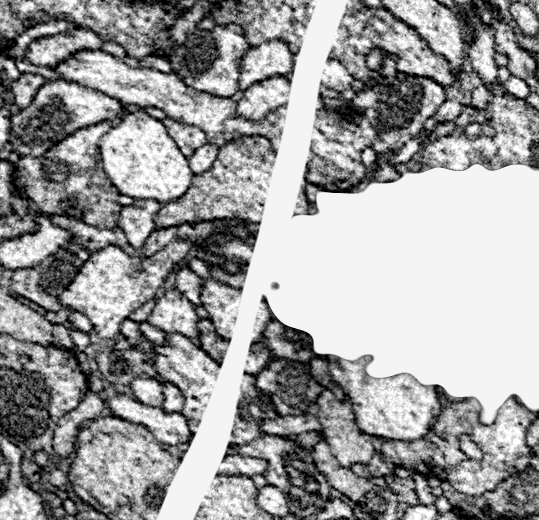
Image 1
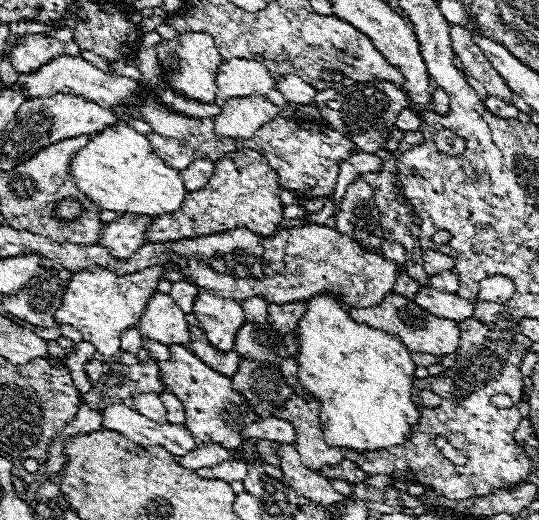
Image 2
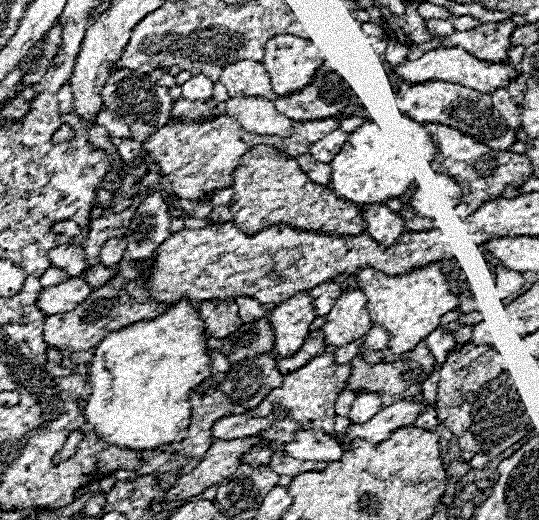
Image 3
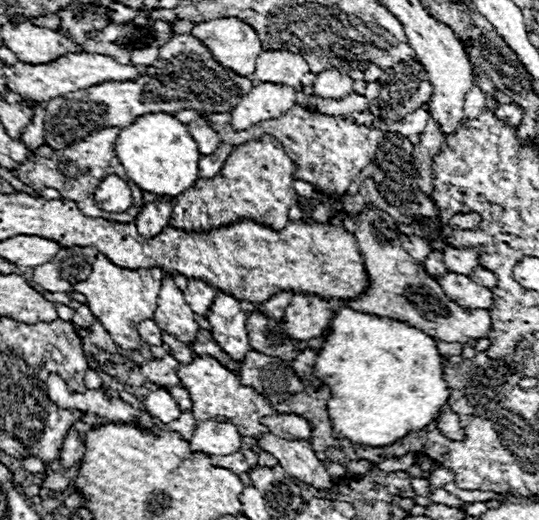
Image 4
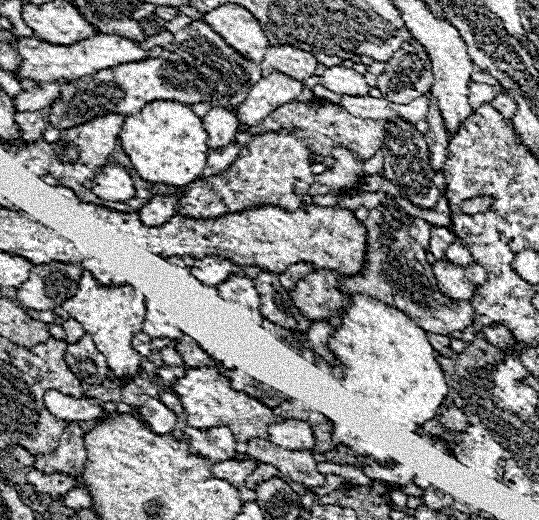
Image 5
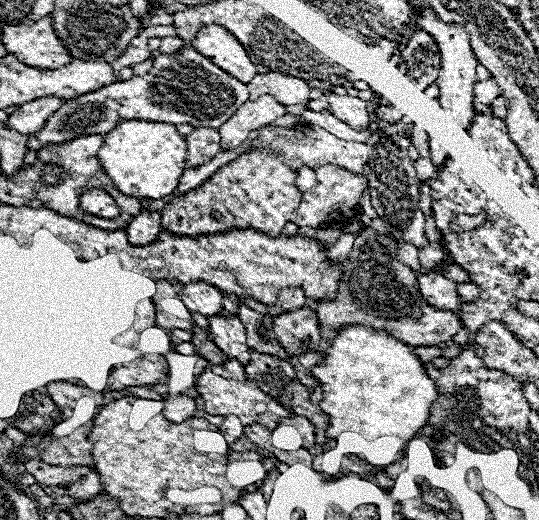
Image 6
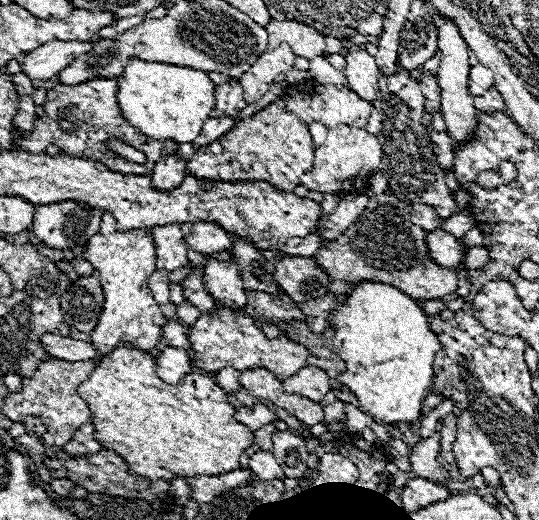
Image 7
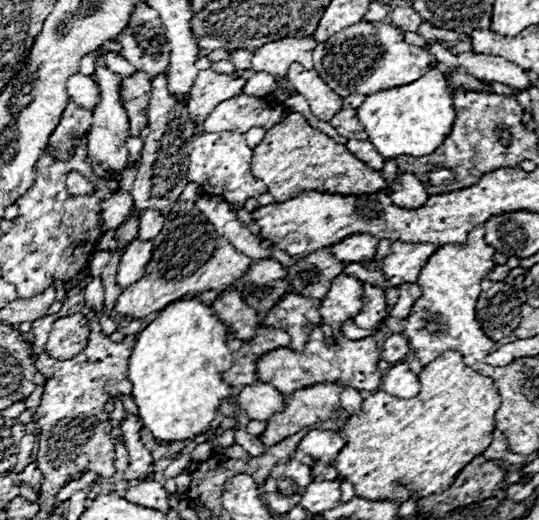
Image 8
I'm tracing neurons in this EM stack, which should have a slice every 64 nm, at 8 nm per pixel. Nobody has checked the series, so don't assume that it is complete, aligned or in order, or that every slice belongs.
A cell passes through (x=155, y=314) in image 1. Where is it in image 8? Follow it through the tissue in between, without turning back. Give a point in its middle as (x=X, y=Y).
(x=399, y=269)

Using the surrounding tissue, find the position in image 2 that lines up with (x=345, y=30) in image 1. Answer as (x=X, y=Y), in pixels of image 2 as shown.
(x=297, y=41)

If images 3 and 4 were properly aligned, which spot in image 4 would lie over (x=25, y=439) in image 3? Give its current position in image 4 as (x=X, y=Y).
(x=504, y=422)

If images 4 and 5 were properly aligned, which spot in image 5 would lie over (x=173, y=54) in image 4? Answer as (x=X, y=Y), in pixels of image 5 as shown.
(x=187, y=39)

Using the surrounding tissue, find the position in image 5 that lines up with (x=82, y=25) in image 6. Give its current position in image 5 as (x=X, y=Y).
(x=98, y=2)

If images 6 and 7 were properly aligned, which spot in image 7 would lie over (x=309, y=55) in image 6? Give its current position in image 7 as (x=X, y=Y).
(x=322, y=3)

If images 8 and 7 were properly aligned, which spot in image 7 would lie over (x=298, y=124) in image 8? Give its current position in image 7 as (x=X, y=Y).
(x=275, y=110)

